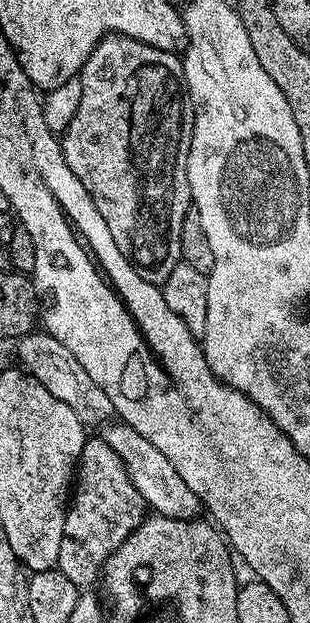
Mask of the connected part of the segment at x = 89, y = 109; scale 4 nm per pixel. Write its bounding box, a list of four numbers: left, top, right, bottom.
[61,33,195,285]

